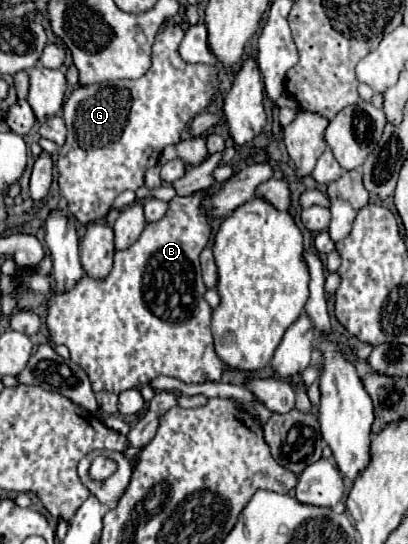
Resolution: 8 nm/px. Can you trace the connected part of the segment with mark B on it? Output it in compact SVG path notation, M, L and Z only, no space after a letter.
M205 193L173 197L161 221L149 223L131 247L115 253L113 269L103 281L83 275L75 289L65 291L63 295L49 293L47 327L51 341L65 345L71 351L71 359L87 371L95 391L103 389L109 393L121 393L125 389L147 385L147 381L155 379L157 375L175 377L183 383L221 381L223 363L213 349L209 329L211 307L203 299L207 287L203 285L199 267L199 253L205 249L211 237L209 219L201 209L203 197Z

